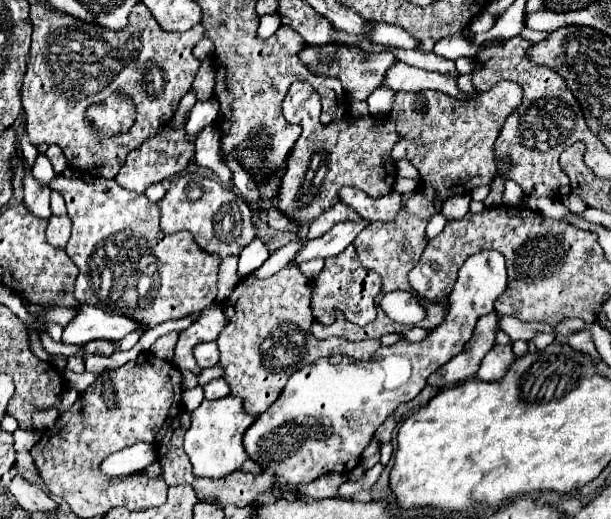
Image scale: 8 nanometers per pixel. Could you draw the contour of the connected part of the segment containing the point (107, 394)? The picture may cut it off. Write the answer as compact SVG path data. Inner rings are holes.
M104 370L102 376L104 376L104 382L102 382L102 400L106 402L106 406L110 410L118 410L118 402L116 402L116 390L112 386L112 380L110 380L110 372L112 370Z

